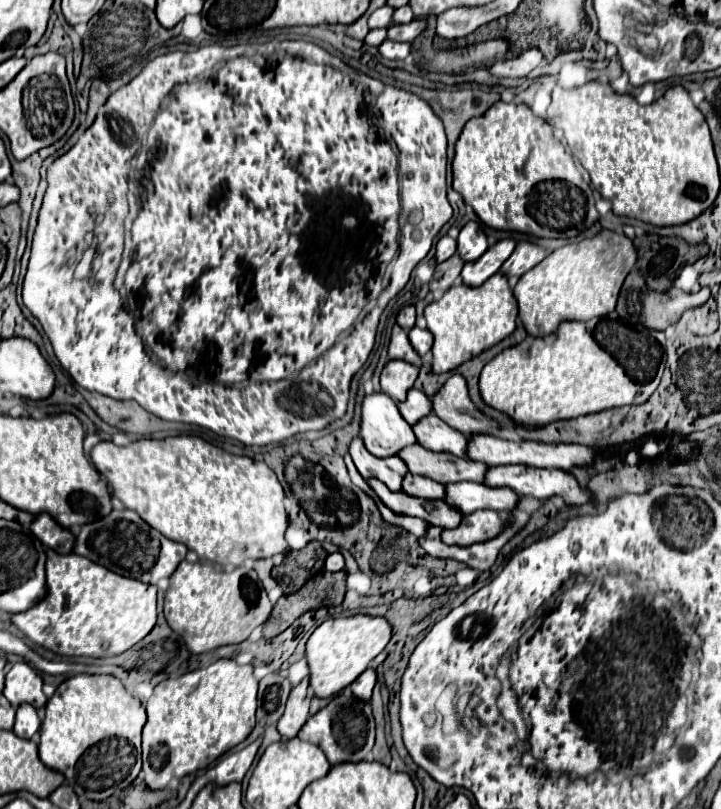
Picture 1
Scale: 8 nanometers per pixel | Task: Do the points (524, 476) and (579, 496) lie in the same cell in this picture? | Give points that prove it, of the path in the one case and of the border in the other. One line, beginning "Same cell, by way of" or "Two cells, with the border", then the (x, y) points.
Same cell, by way of (550, 486)

